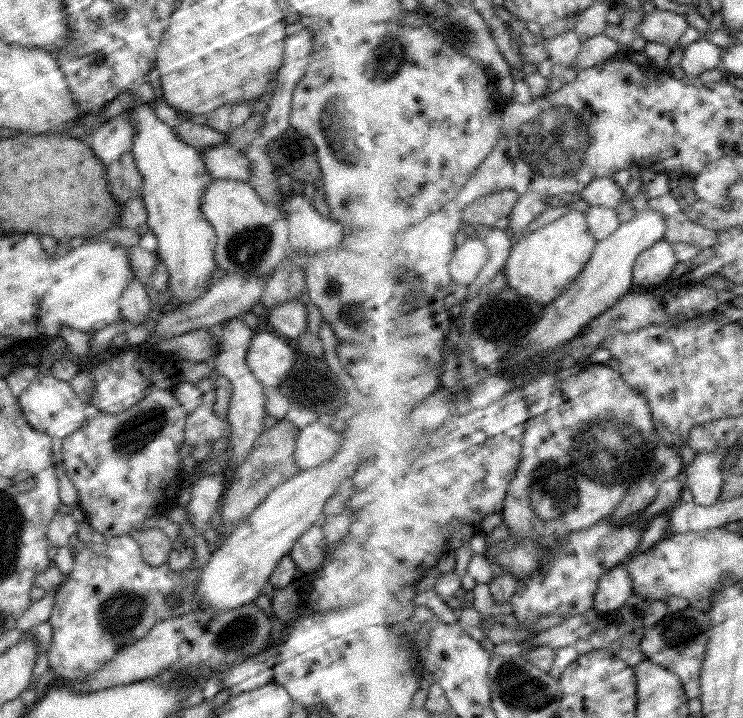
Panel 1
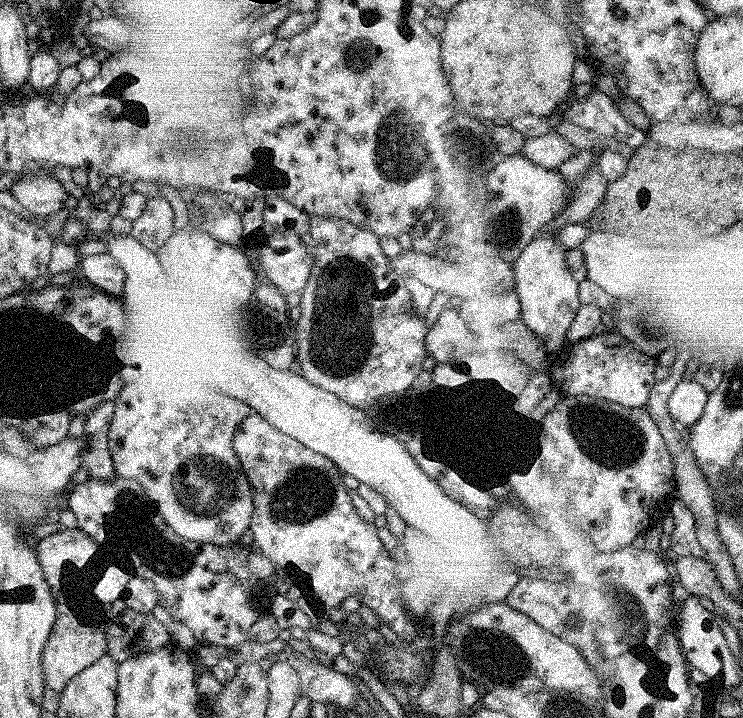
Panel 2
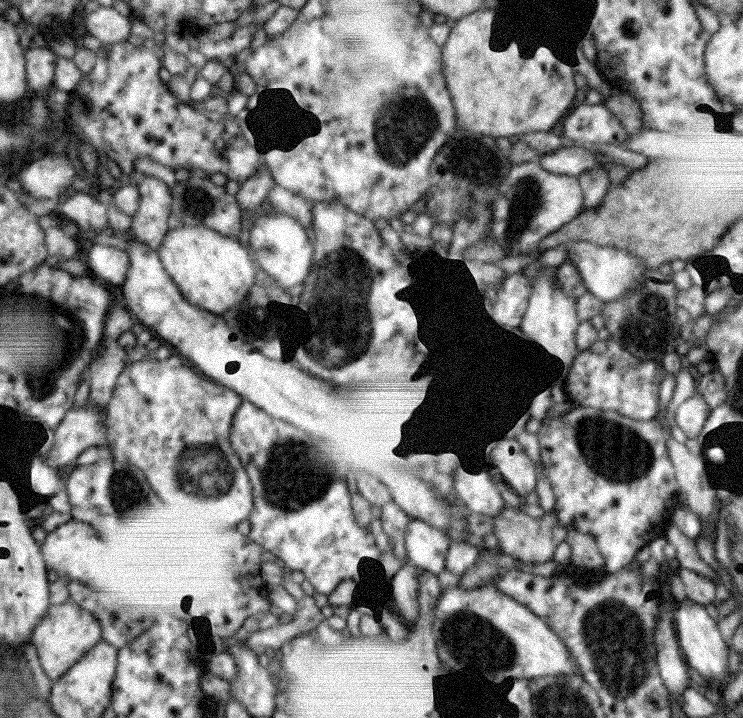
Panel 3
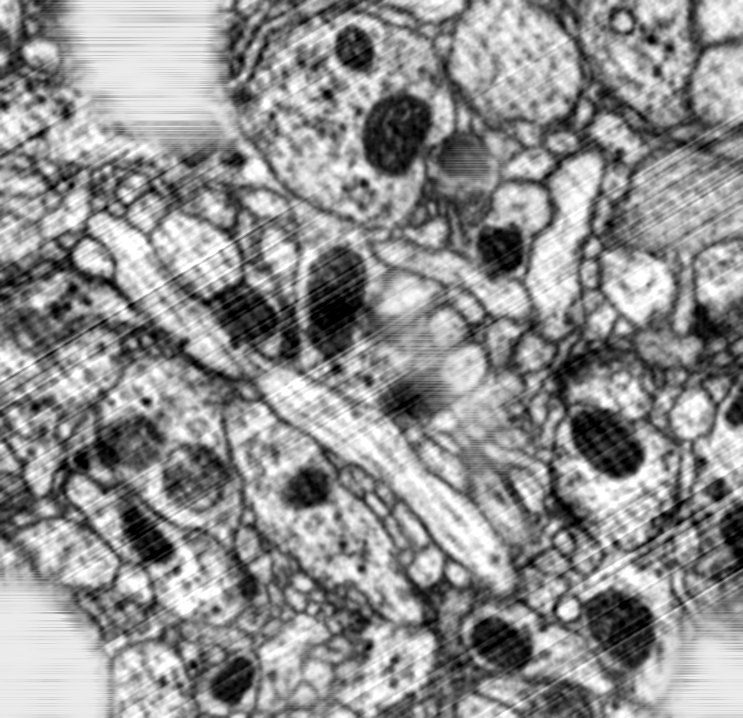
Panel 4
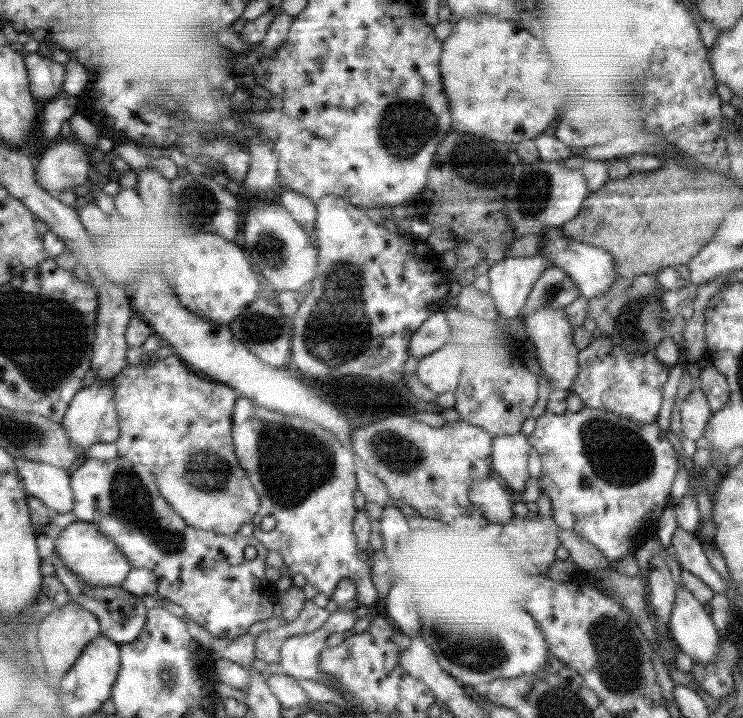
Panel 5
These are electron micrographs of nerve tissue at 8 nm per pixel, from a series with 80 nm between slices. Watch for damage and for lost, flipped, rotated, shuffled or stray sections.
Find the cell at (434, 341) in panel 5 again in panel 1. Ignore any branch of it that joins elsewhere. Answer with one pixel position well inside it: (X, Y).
(290, 319)

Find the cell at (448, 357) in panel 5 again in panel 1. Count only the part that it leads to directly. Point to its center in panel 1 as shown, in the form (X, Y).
(269, 361)

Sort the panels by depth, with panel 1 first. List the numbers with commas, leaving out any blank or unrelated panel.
1, 4, 2, 3, 5

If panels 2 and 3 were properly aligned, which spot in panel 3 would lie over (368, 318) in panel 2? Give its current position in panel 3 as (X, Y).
(364, 306)

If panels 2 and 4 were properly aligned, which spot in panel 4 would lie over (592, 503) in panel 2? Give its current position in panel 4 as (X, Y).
(597, 514)

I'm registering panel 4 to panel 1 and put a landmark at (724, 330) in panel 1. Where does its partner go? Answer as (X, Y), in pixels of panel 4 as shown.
(19, 322)

